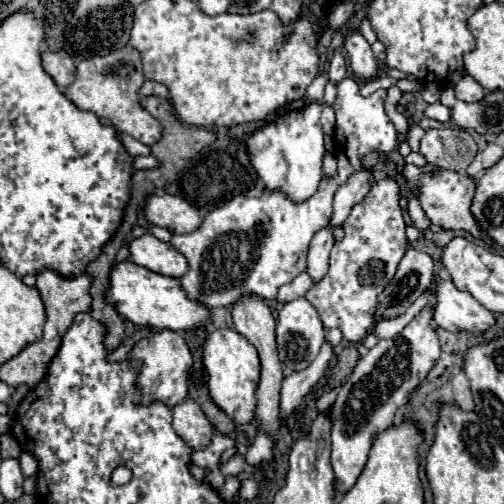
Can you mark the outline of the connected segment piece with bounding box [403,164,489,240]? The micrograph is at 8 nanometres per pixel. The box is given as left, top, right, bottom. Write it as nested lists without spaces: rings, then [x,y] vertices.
[[[407,164],[403,168],[403,176],[409,184],[409,190],[417,190],[421,192],[421,206],[427,214],[427,218],[441,226],[443,230],[463,230],[467,234],[471,234],[475,240],[487,240],[489,234],[481,228],[481,224],[477,224],[473,212],[471,212],[471,202],[473,202],[473,192],[475,192],[475,184],[477,180],[471,178],[467,172],[449,172],[449,170],[437,170],[433,172],[433,166],[427,164],[423,168],[417,168],[413,164]]]

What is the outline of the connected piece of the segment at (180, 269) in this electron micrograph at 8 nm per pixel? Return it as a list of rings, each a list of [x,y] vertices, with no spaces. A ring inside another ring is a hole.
[[[143,234],[135,238],[129,244],[129,250],[135,264],[149,268],[157,274],[181,278],[189,270],[185,256],[177,252],[171,244],[157,240],[153,234]]]

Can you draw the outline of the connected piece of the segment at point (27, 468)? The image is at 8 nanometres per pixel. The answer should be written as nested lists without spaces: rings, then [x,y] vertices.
[[[23,452],[23,454],[21,454],[21,458],[19,458],[19,462],[21,462],[21,472],[23,472],[23,476],[25,476],[25,478],[29,478],[29,476],[35,476],[35,474],[37,474],[37,460],[35,460],[35,456],[31,456],[31,454]]]

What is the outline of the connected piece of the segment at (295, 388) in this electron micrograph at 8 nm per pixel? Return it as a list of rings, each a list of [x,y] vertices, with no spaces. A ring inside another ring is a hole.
[[[323,344],[317,358],[309,364],[307,370],[295,372],[283,380],[281,386],[281,402],[279,402],[279,420],[283,422],[285,416],[289,416],[295,408],[301,406],[305,396],[319,384],[319,380],[327,374],[331,362],[335,358],[335,350],[331,344]]]

